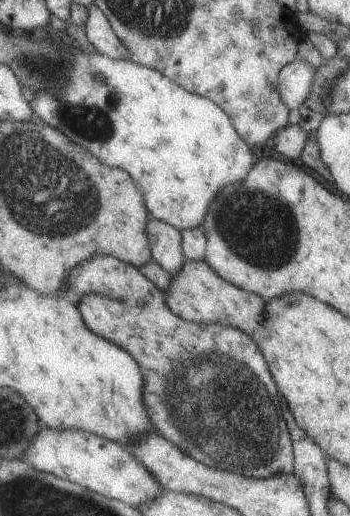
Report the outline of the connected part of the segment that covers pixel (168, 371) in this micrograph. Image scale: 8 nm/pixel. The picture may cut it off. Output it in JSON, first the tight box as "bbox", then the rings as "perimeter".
{"bbox":[77,268,294,479],"perimeter":[[[139,268],[137,281],[147,291],[136,305],[92,294],[77,300],[77,307],[91,331],[103,335],[104,339],[111,339],[139,359],[147,379],[144,397],[155,429],[179,450],[211,468],[255,479],[294,474],[294,441],[282,411],[285,401],[281,399],[277,383],[254,337],[249,337],[234,325],[187,322],[168,307],[167,294],[159,290]]]}

